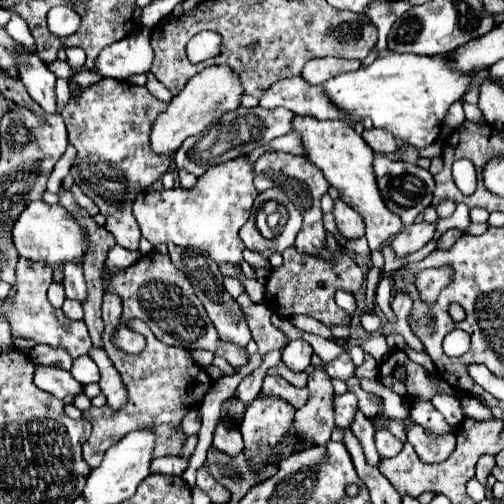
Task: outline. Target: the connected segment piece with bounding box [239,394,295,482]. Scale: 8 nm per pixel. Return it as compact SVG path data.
M257 394L257 398L247 406L247 412L245 412L245 418L239 426L241 434L243 434L243 440L245 440L245 452L247 456L251 458L253 466L255 468L263 468L261 470L261 476L259 476L259 482L269 478L271 474L275 474L277 466L271 464L267 466L267 462L273 462L275 456L273 456L273 450L279 442L279 438L283 438L283 434L287 434L291 422L293 422L293 414L295 414L295 408L287 402L283 402L281 398L275 398L275 396L261 396Z

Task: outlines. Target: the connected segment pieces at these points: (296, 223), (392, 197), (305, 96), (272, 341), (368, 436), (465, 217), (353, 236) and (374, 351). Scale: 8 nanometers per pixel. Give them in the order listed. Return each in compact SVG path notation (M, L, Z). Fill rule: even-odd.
M265 190L263 194L257 196L253 210L251 210L251 218L241 228L239 236L249 250L261 252L265 258L269 258L269 254L273 254L273 252L281 254L285 248L293 246L299 230L301 230L301 214L295 210L295 206L291 206L289 198L279 190ZM259 214L265 216L265 226L263 226L263 220L257 220Z
M375 156L373 168L375 168L379 192L383 196L383 202L387 204L387 208L393 214L397 214L405 226L413 224L415 218L419 216L419 212L425 210L433 198L435 180L429 174L429 170L423 170L417 164L409 164L409 162L401 162L401 160L389 160L387 156Z
M283 78L269 86L259 100L261 108L277 108L283 106L297 116L313 116L317 120L339 118L331 106L327 106L327 98L323 98L323 90L319 86L307 86L303 78Z
M245 292L236 301L245 310L245 320L247 320L249 328L251 328L253 340L259 346L259 350L251 356L251 360L247 364L249 372L253 372L253 370L257 370L261 366L263 356L267 352L283 350L287 346L287 336L283 332L277 334L277 328L271 324L271 310L265 304L253 304Z
M357 412L355 420L353 420L353 424L351 424L351 432L353 432L355 438L361 442L363 452L365 452L365 458L367 458L367 464L379 468L381 456L377 454L377 448L375 448L375 442L373 442L375 426L369 422L369 418L365 418L361 412Z
M457 206L455 212L445 220L445 222L437 222L437 234L443 234L449 228L459 228L459 230L467 230L471 224L469 218L469 208L467 206Z
M335 200L333 216L335 216L337 228L345 240L357 240L357 238L365 236L363 218L353 208L349 208L343 200Z
M375 332L369 340L365 340L365 342L361 344L361 348L363 348L365 352L369 352L379 364L383 364L383 362L389 358L389 354L391 354L391 348L387 346L383 332Z

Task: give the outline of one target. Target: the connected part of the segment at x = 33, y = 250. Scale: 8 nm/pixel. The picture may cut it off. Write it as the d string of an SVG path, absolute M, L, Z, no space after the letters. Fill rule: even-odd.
M35 200L25 206L25 210L19 214L11 228L11 240L15 244L15 250L19 256L29 258L33 262L45 262L49 266L63 264L67 260L83 260L85 254L85 234L67 214L67 210L61 204L45 204L43 200Z

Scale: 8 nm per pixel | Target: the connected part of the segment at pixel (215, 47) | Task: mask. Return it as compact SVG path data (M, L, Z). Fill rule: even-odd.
M199 32L187 44L189 58L215 58L221 54L221 36L215 32Z

